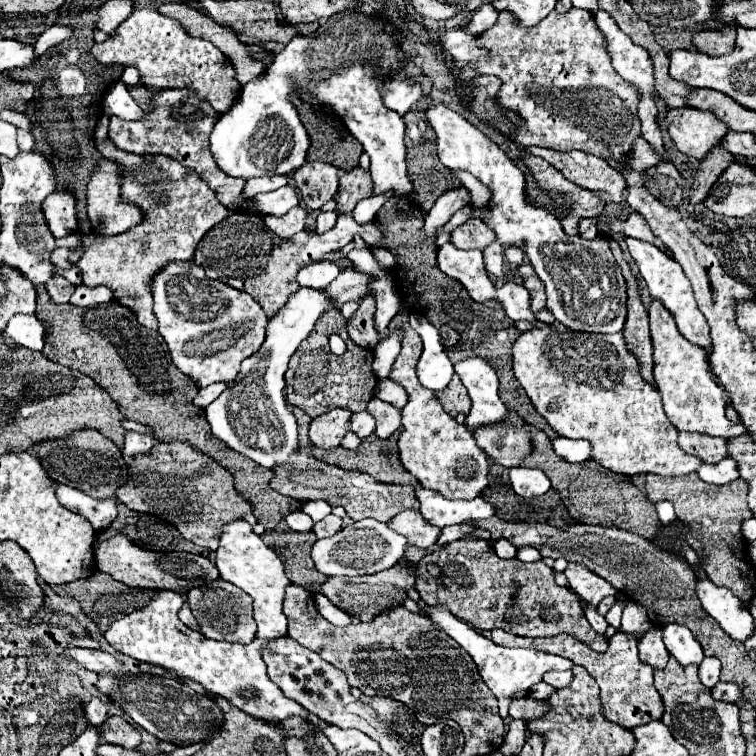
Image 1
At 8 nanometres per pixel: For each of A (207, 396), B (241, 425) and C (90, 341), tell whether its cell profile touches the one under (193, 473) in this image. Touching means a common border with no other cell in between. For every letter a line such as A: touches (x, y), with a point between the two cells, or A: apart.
A: apart
B: apart
C: touches (217, 462)

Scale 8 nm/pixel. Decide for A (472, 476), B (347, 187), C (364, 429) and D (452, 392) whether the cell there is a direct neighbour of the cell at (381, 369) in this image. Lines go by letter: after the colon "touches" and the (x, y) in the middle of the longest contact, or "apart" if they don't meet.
A: touches (399, 349)
B: apart
C: apart
D: apart

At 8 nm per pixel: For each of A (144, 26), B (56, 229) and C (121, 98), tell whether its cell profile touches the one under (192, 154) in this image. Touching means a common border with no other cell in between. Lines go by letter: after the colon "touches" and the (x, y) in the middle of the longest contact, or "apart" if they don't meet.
A: touches (176, 89)
B: apart
C: touches (128, 120)

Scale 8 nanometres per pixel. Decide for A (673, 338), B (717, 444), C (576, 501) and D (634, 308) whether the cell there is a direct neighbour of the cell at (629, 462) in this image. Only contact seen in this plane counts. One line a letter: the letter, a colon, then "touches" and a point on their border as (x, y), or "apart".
A: touches (664, 410)
B: touches (686, 452)
C: touches (607, 469)
D: touches (636, 361)

